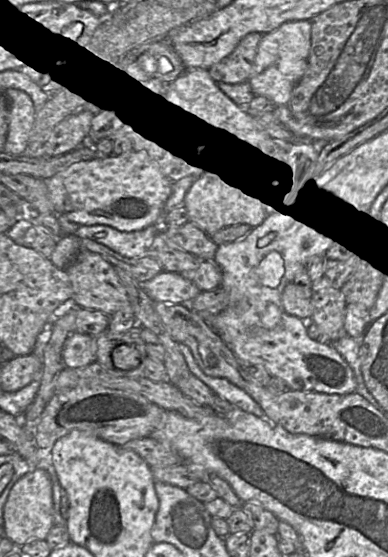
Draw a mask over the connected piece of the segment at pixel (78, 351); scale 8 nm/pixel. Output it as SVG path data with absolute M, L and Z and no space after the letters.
M72 333L64 344L62 362L65 368L80 368L96 361L95 337Z

